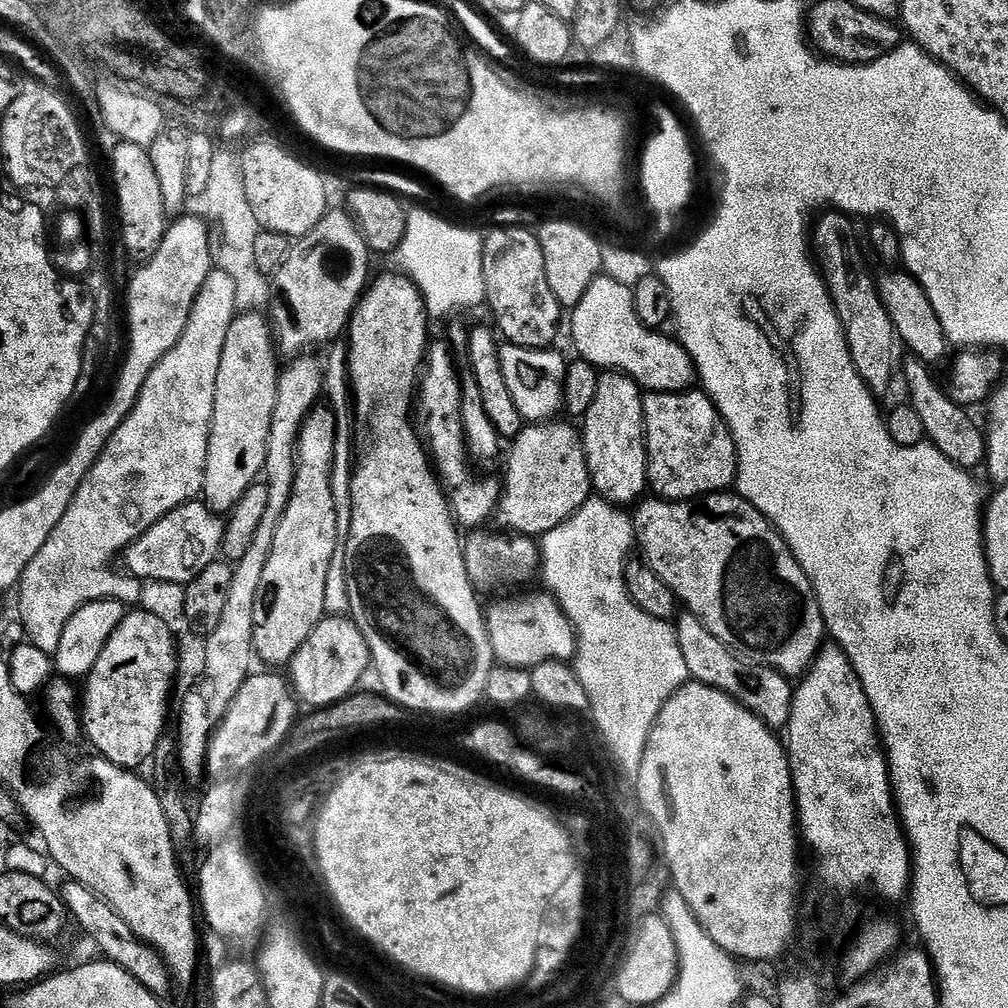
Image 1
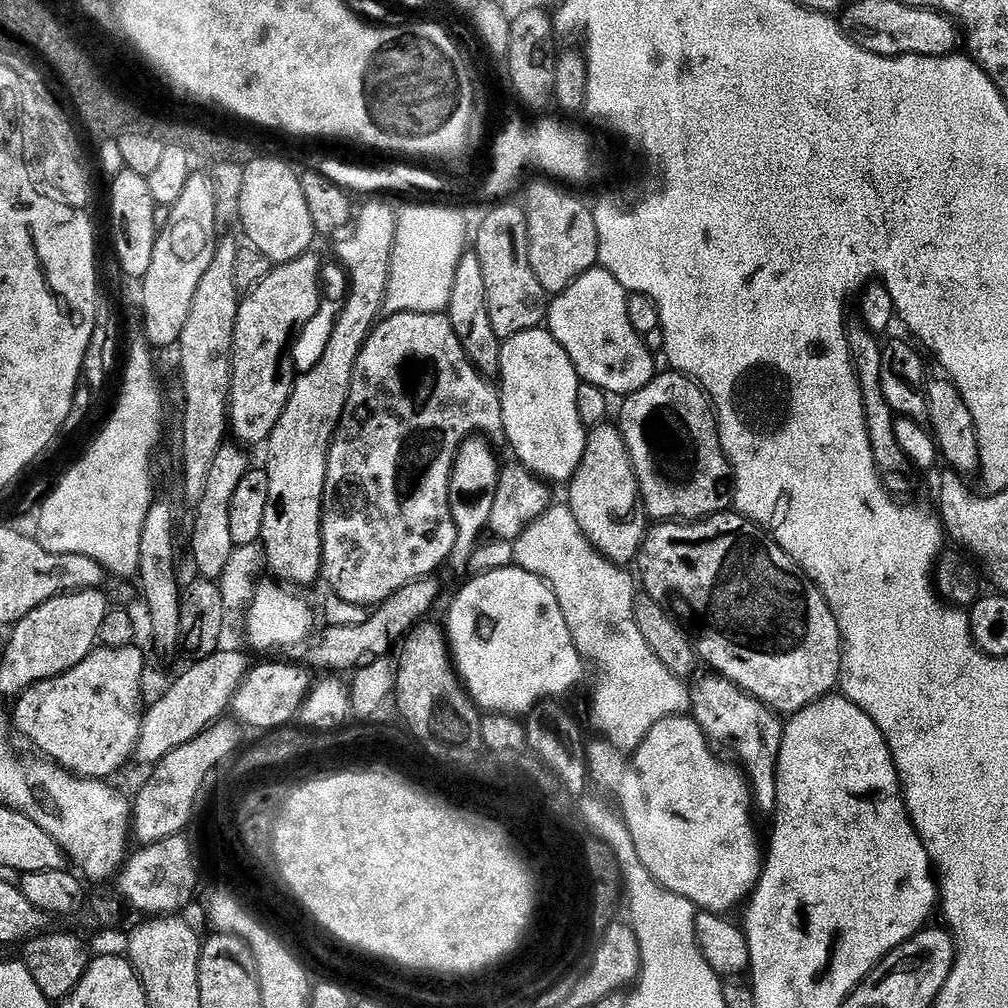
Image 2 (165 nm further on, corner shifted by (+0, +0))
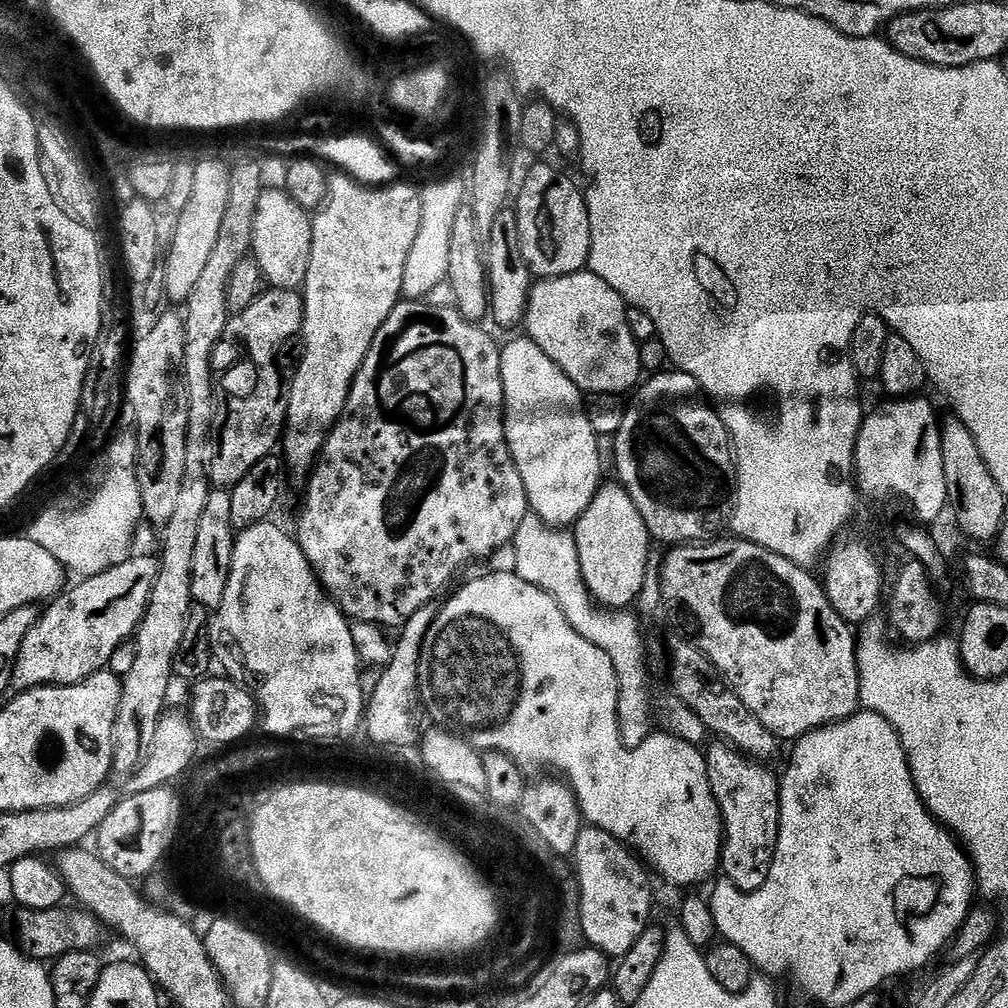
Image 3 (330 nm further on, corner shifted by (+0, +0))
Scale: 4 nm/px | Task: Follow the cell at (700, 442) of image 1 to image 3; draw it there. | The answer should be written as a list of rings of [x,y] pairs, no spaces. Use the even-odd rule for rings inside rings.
[[[669,370],[658,371],[651,378],[648,378],[650,380],[645,379],[643,383],[639,385],[635,395],[631,397],[633,400],[630,400],[628,404],[628,413],[626,414],[626,419],[622,422],[622,430],[618,430],[618,434],[614,438],[614,444],[616,444],[616,472],[620,475],[617,476],[619,483],[623,484],[624,489],[630,494],[630,498],[634,498],[634,502],[638,506],[638,514],[642,514],[642,518],[648,527],[649,537],[651,537],[653,541],[661,540],[662,543],[668,544],[667,546],[683,546],[707,541],[709,538],[723,533],[720,532],[723,528],[725,531],[734,507],[736,461],[734,459],[732,438],[728,435],[728,428],[722,422],[719,411],[709,403],[704,393],[701,392],[700,383],[685,372],[679,370],[668,371]]]

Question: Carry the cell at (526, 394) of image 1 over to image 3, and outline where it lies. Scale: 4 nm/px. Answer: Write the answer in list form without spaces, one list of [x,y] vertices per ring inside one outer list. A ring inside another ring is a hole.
[[[521,338],[503,345],[500,354],[500,373],[504,387],[504,429],[508,435],[508,448],[522,474],[526,486],[528,507],[544,524],[552,528],[568,530],[600,489],[600,444],[590,430],[590,422],[584,413],[585,401],[576,383],[558,367],[533,340]]]

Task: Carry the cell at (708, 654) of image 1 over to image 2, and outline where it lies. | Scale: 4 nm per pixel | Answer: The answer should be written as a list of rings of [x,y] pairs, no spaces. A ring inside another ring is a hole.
[[[697,675],[691,681],[691,715],[709,741],[721,740],[724,744],[732,744],[733,750],[736,751],[735,759],[746,769],[746,778],[750,783],[755,807],[775,809],[776,767],[778,754],[782,750],[785,721],[772,709],[766,707],[761,700],[754,699],[749,692],[742,691],[737,684],[730,682],[725,676],[707,675]]]

